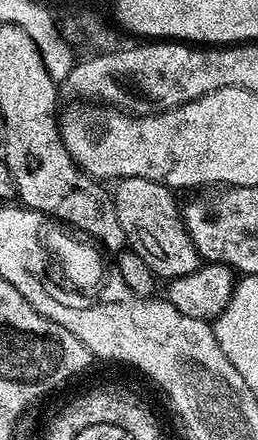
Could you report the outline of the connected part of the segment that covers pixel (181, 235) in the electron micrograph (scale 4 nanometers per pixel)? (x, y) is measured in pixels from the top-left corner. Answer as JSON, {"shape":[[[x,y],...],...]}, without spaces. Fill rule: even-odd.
{"shape":[[[128,177],[113,184],[112,194],[120,229],[124,229],[129,250],[136,251],[162,281],[184,277],[200,265],[200,256],[186,223],[180,214],[180,203],[174,200],[175,192],[165,183],[148,181],[144,177]]]}

